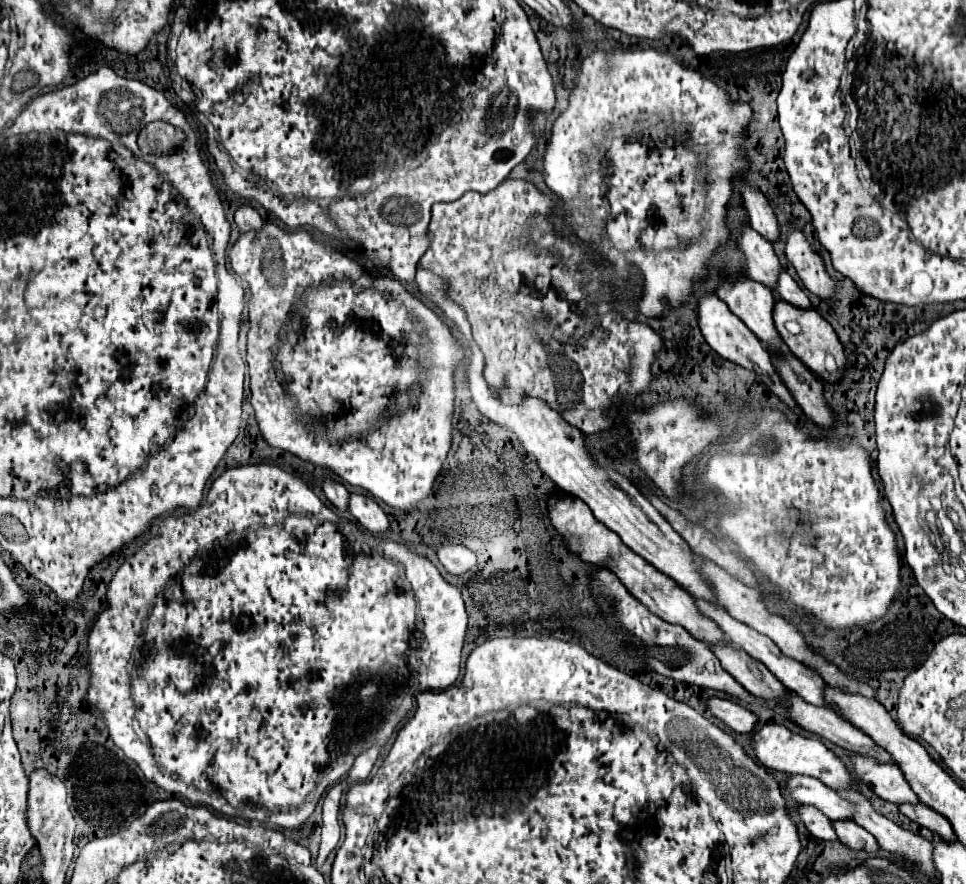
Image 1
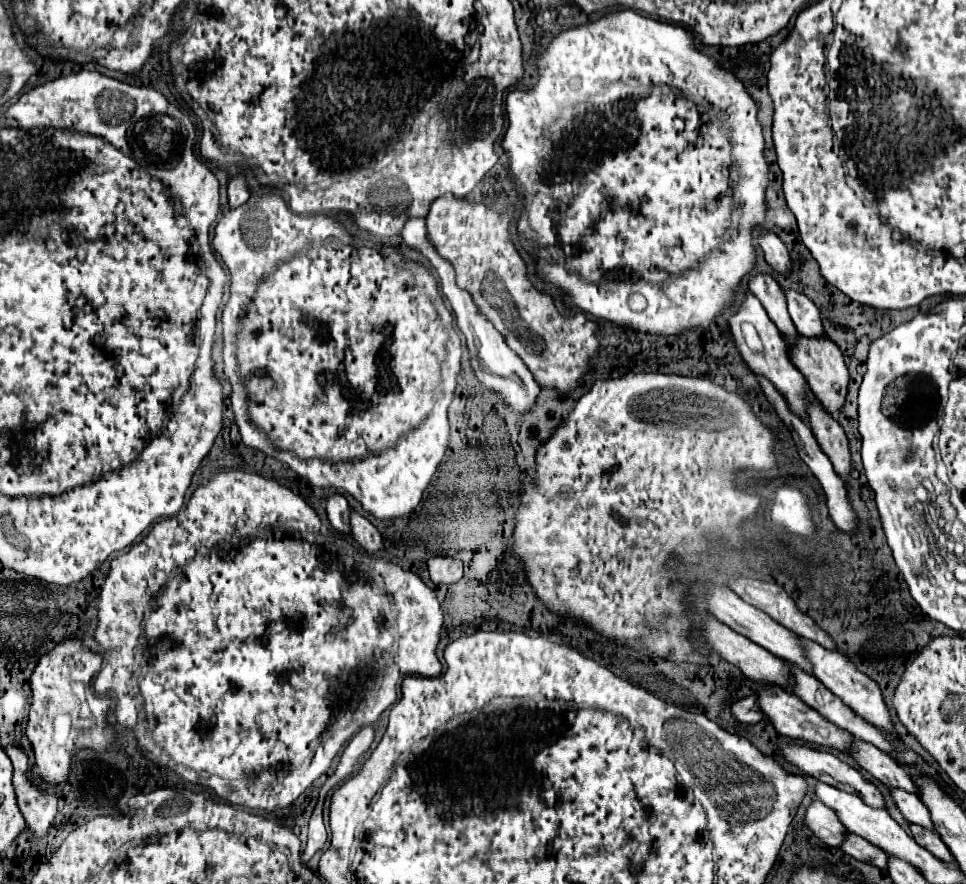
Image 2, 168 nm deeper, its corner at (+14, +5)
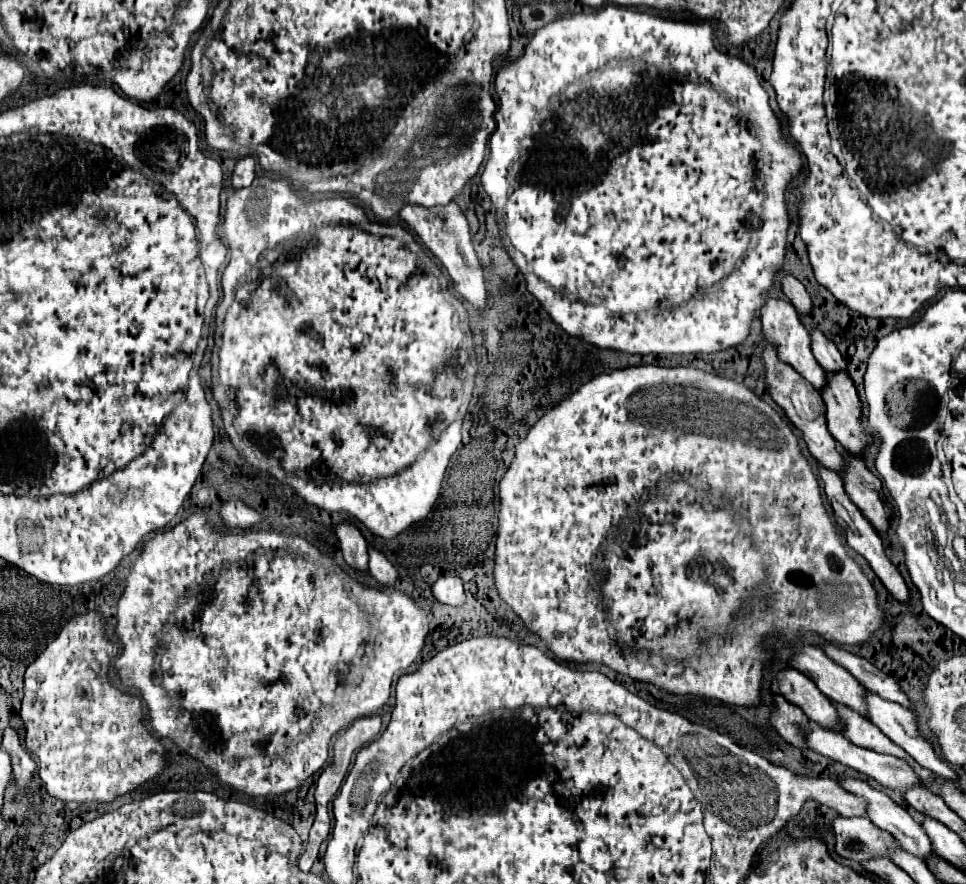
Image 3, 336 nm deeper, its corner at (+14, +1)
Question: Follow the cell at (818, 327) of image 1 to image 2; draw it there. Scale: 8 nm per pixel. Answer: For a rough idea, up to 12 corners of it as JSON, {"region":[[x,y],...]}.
{"region":[[798,337],[792,363],[830,415],[846,403],[848,367],[826,337]]}

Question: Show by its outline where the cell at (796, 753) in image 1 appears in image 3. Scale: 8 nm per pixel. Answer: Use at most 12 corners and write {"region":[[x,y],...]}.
{"region":[[842,777],[868,817],[904,849],[926,859],[930,839],[904,807],[862,779]]}

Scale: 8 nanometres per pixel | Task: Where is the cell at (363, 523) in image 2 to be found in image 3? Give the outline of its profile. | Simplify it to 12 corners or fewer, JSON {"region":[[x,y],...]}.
{"region":[[368,547],[374,579],[392,585],[398,573],[386,555]]}

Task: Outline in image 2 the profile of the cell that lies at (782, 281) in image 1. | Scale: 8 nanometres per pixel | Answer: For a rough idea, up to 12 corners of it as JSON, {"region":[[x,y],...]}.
{"region":[[786,293],[790,317],[808,339],[824,337],[816,305],[802,293]]}

